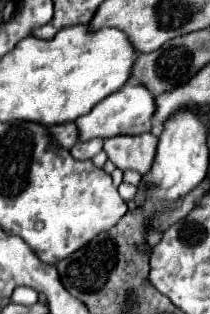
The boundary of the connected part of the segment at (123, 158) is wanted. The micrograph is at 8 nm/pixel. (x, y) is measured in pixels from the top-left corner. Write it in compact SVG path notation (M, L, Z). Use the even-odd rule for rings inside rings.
M152 132L136 134L136 136L114 136L104 140L104 152L122 172L134 170L138 174L146 174L156 156L158 138Z

